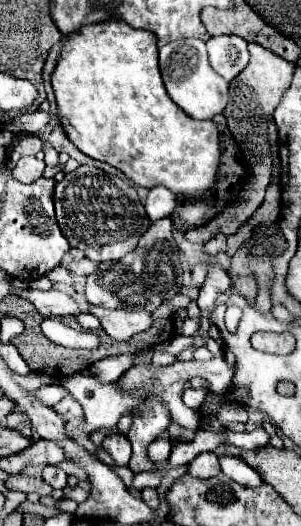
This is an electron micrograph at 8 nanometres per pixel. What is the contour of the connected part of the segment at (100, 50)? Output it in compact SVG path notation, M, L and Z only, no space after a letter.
M107 21L107 23L97 23L97 25L81 27L75 35L81 35L81 37L67 37L65 39L61 57L59 57L57 67L55 67L53 75L51 75L51 85L53 85L55 97L57 97L57 111L59 111L59 117L61 117L63 127L65 127L65 133L75 143L75 147L79 151L83 151L85 155L97 159L97 161L105 161L105 163L117 167L119 171L123 171L127 175L127 179L131 179L135 185L145 187L145 189L153 189L157 185L163 185L169 191L173 191L177 197L181 197L181 195L183 197L197 197L197 195L203 195L205 191L209 191L217 183L219 163L221 163L221 145L219 145L217 127L215 127L215 123L211 119L197 121L197 119L185 115L173 103L173 99L167 95L165 85L161 81L161 75L159 75L159 65L157 65L157 45L155 45L157 43L157 37L153 33L149 33L149 31L133 29L125 21Z

